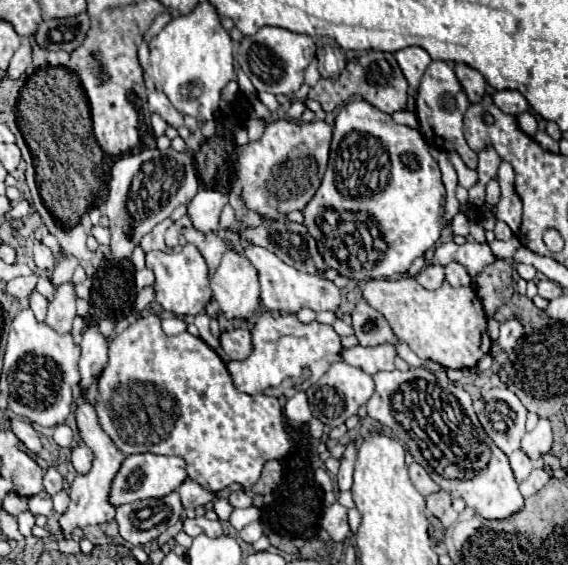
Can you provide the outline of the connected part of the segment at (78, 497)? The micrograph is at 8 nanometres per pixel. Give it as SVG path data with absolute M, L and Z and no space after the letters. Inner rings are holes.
M82 392L78 396L78 400L76 400L76 424L78 424L80 438L94 452L96 460L94 460L94 466L92 466L92 470L88 474L82 474L80 478L74 478L74 482L72 482L72 488L70 488L72 502L70 502L68 510L58 520L58 524L60 524L60 532L58 534L60 536L70 536L76 528L84 528L84 526L90 526L90 524L104 524L104 522L112 522L114 520L114 508L108 502L108 492L110 492L110 484L112 484L116 472L120 470L122 460L126 458L114 446L110 436L100 428L96 412L86 400L86 392Z

